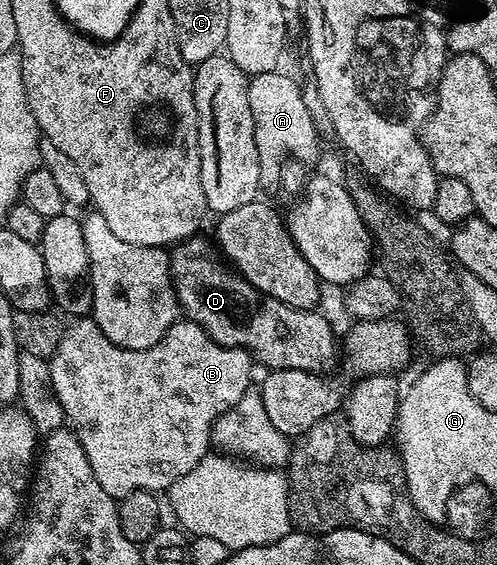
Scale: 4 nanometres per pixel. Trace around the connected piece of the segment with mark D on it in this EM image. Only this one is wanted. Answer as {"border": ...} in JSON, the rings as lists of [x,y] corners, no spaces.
{"border":[[[201,238],[176,244],[169,257],[177,302],[188,322],[199,324],[219,345],[249,352],[269,371],[299,369],[325,373],[336,359],[338,362],[339,335],[320,315],[320,310],[297,311],[275,297],[263,294],[233,270],[210,240],[209,244]]]}

